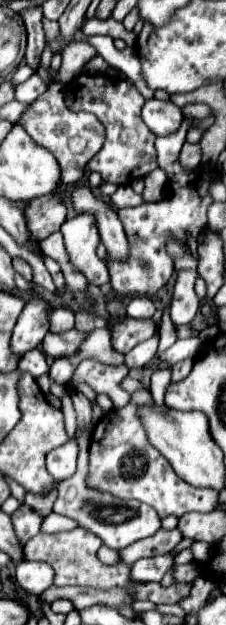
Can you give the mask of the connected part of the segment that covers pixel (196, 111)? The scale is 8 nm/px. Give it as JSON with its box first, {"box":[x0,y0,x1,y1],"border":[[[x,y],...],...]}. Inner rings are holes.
{"box":[182,104,210,118],"border":[[[186,104],[182,106],[184,118],[204,118],[210,112],[208,104]]]}

